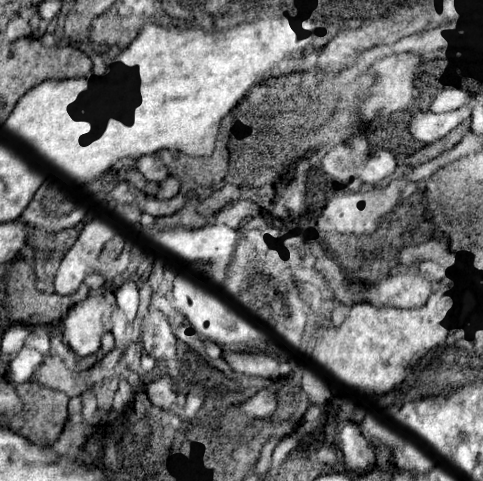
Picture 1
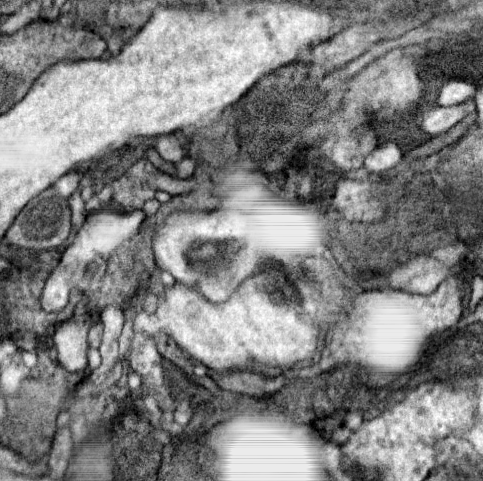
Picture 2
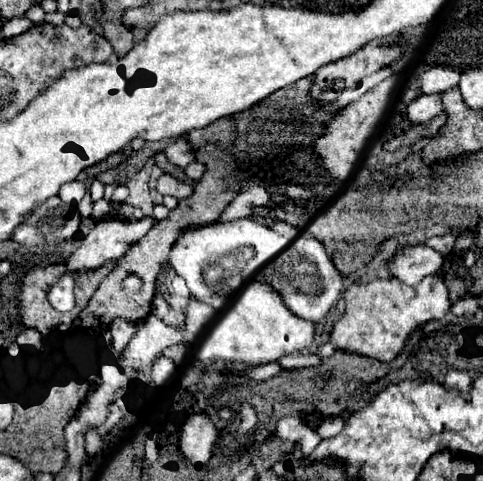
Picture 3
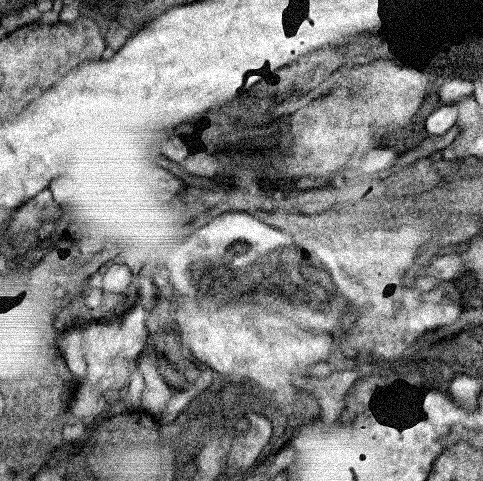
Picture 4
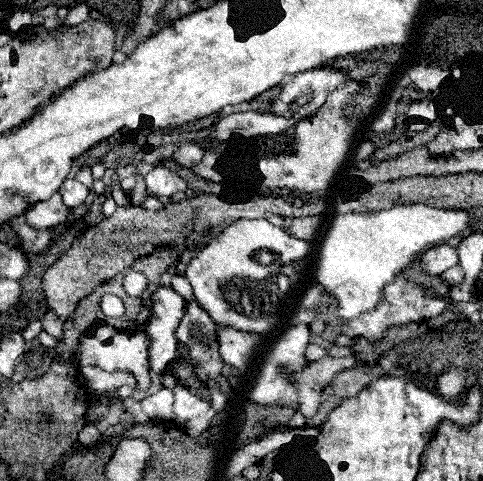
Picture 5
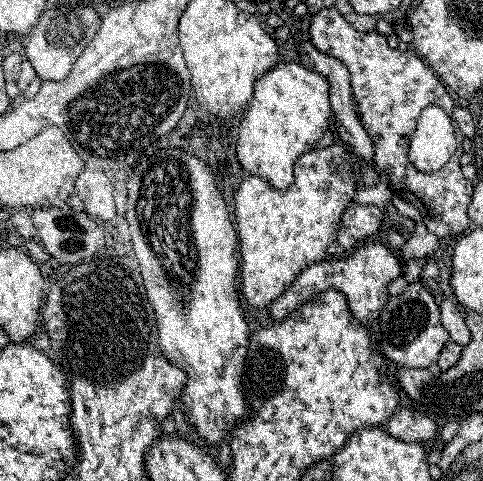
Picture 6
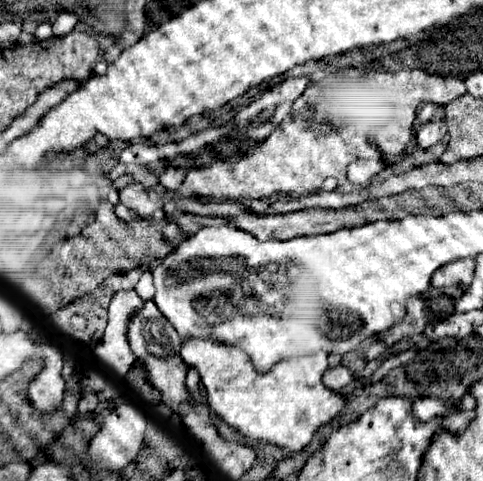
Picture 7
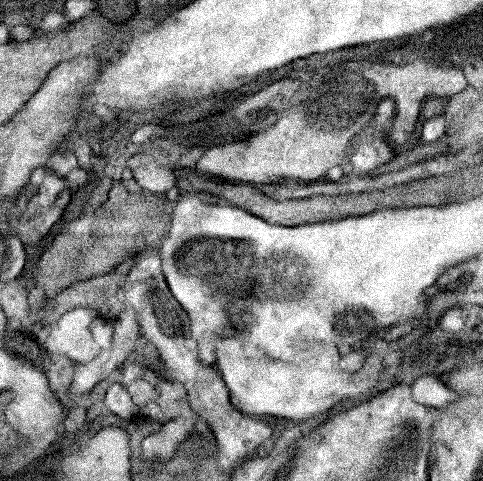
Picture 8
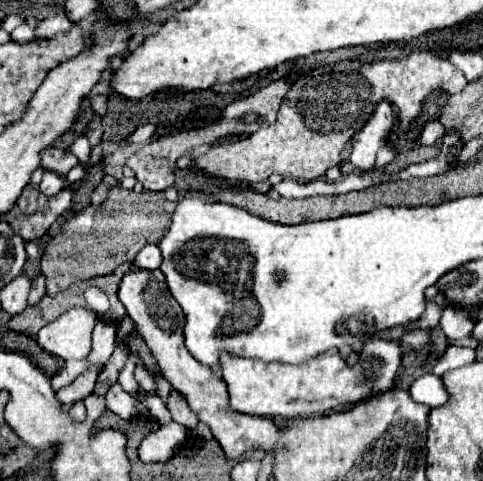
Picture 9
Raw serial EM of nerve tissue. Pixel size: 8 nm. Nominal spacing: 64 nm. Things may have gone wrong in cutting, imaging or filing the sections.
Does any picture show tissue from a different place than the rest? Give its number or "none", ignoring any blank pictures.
6

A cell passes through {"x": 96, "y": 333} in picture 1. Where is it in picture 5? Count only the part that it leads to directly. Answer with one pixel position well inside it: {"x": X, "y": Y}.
{"x": 99, "y": 381}

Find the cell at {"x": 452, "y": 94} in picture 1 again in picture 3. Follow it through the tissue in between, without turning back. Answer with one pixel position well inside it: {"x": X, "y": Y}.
{"x": 438, "y": 80}

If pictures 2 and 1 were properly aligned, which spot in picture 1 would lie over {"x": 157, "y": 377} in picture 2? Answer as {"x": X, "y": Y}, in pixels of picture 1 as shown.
{"x": 171, "y": 359}

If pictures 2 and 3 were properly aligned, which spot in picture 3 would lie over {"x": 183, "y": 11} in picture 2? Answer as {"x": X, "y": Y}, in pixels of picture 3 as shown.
{"x": 192, "y": 17}

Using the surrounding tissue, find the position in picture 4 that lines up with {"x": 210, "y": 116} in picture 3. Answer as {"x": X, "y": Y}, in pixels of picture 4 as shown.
{"x": 201, "y": 110}

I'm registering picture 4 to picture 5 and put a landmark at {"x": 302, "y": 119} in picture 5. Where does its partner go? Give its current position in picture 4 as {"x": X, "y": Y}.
{"x": 285, "y": 112}

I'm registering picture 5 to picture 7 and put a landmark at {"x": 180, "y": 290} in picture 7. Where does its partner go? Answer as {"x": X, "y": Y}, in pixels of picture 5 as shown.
{"x": 217, "y": 284}

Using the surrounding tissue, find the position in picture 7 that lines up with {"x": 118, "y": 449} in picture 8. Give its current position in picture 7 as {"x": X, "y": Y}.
{"x": 132, "y": 428}

